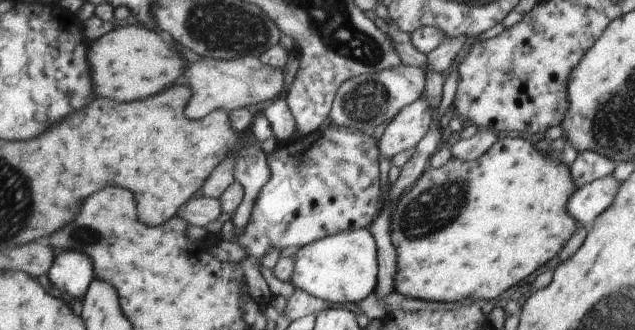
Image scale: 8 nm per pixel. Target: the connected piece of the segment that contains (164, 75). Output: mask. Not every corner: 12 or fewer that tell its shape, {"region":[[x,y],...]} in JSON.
{"region":[[155,29],[90,41],[93,93],[119,103],[159,93],[187,63]]}

